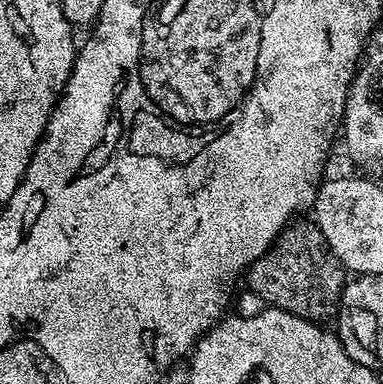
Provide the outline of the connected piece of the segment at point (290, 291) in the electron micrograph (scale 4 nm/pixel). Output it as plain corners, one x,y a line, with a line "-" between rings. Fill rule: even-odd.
312,220
306,222
290,221
288,226
284,226
277,234
277,238
247,268
247,278
249,274
248,289
261,297
266,307
274,310
286,310
300,318
306,318
309,322
318,324
324,323
324,318
332,319
336,315
337,307
341,305
341,292
347,281
347,271
341,262
331,252
323,232
319,232
317,223

